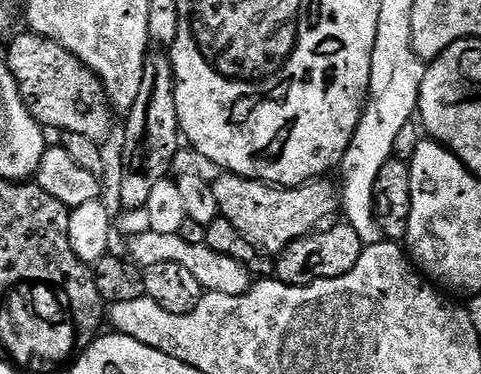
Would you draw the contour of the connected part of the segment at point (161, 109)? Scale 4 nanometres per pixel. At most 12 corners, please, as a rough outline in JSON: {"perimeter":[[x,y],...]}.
{"perimeter":[[152,49],[126,113],[120,203],[147,207],[182,144],[172,60]]}

